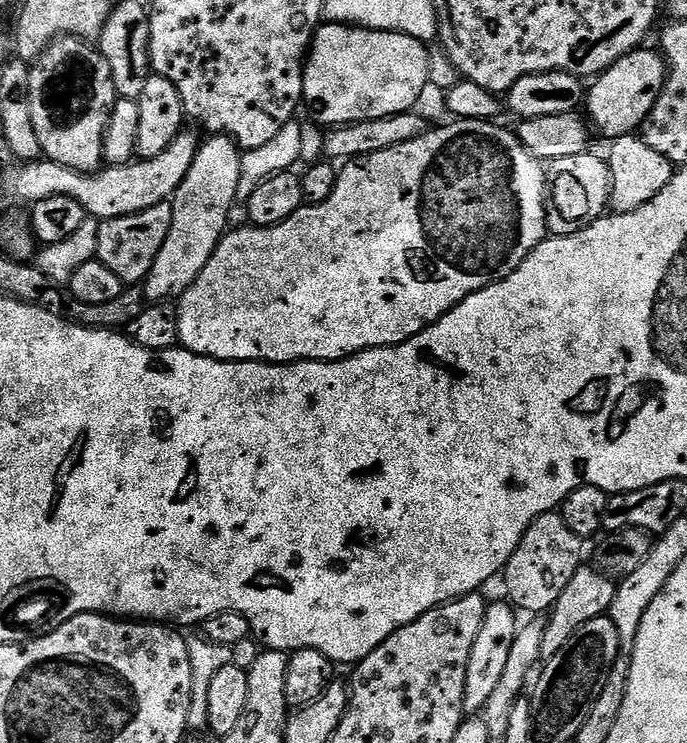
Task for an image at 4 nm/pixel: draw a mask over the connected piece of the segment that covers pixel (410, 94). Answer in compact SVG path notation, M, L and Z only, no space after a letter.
M331 22L321 23L316 30L316 37L312 39L312 47L308 50L308 59L304 62L304 98L306 108L312 111L312 116L323 126L339 126L342 124L353 124L363 120L385 120L387 116L400 116L403 112L411 112L417 106L420 95L424 88L429 87L428 81L428 47L429 45L418 38L410 38L401 32L379 32L373 28L358 28L351 24L334 24Z

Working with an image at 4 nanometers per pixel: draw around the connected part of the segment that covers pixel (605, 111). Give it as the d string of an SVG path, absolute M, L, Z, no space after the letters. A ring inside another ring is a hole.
M641 46L618 58L614 66L591 81L592 88L590 84L586 92L586 116L591 127L608 136L609 141L614 141L619 136L633 135L643 125L658 94L664 88L664 79L668 77L666 60L659 51L656 52L651 52L648 46Z

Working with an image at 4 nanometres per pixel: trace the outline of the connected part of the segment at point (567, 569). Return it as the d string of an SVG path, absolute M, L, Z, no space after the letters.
M559 511L542 514L532 523L530 530L526 530L522 542L518 542L518 550L514 550L510 562L504 567L502 581L508 587L507 599L521 613L547 613L558 602L562 590L566 590L570 578L574 578L574 574L582 566L583 560L580 559L583 556L585 559L585 541L578 534L574 534L570 526L566 526Z

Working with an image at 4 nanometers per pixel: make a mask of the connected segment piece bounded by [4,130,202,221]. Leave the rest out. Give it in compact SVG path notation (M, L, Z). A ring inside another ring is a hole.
M182 130L178 138L174 138L174 142L170 142L170 146L166 146L166 150L154 158L104 166L95 172L79 172L47 158L24 162L16 166L20 168L7 169L9 172L4 176L4 192L12 200L21 200L25 206L51 196L74 198L89 217L99 221L138 214L142 210L150 210L150 206L169 203L176 195L178 186L182 186L182 178L186 178L190 166L194 166L194 158L202 143L201 137L195 136L195 131L188 131Z

